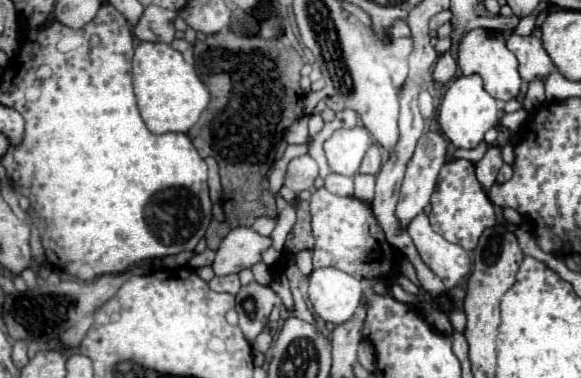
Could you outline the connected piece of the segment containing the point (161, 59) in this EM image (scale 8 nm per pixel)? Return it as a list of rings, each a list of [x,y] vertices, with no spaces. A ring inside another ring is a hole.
[[[140,43],[132,59],[134,93],[138,109],[146,127],[156,133],[186,133],[206,109],[210,95],[206,85],[198,79],[194,67],[184,61],[182,53],[166,43]]]

